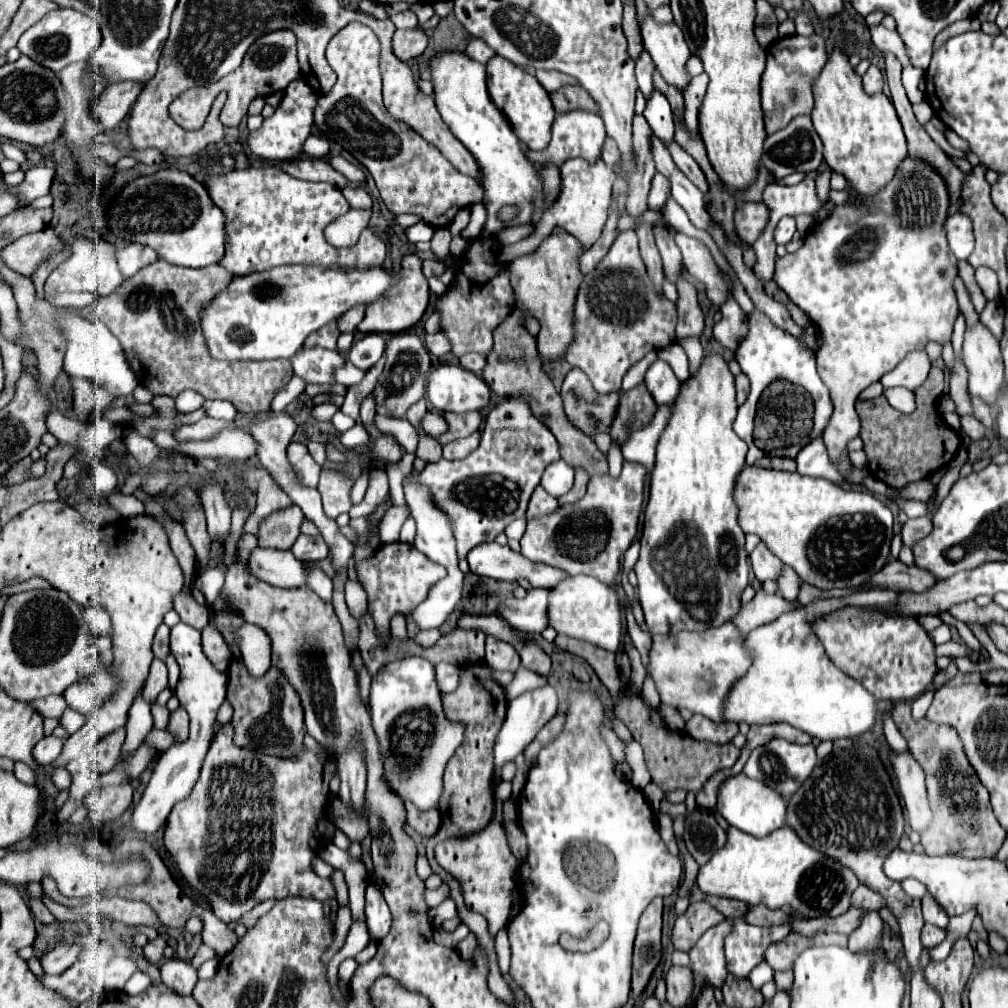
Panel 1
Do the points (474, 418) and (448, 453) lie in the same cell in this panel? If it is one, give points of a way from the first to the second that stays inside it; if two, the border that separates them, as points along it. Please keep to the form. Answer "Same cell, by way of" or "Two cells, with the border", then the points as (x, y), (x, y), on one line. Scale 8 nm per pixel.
Two cells, with the border (442, 446), (445, 446), (447, 443), (450, 443), (451, 441), (468, 437), (469, 435), (471, 435), (471, 433), (474, 433), (476, 430), (481, 430)

